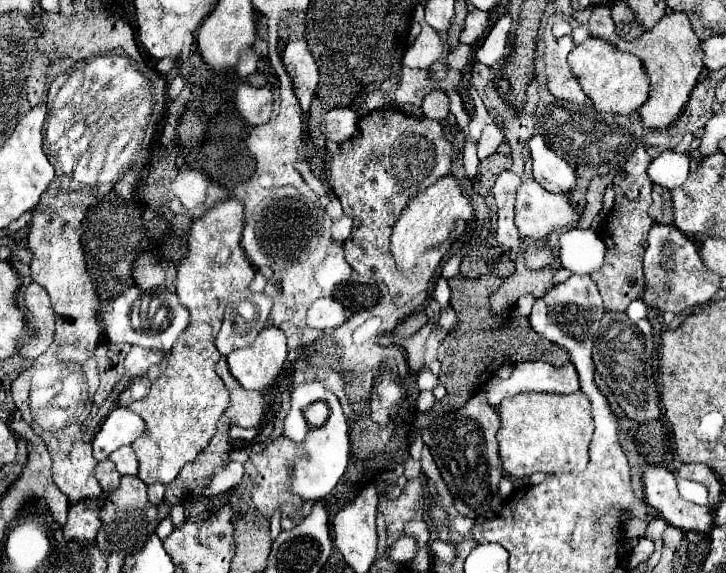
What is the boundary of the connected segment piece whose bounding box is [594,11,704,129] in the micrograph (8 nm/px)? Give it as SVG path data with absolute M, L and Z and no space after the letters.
M672 11L666 13L650 31L644 31L638 39L626 41L626 39L612 39L612 35L594 35L602 37L608 43L614 43L618 49L638 55L650 73L650 93L648 101L640 107L640 117L646 127L668 127L682 111L682 107L690 99L690 91L696 85L696 79L704 67L702 63L702 49L700 39L692 31L688 17L684 13Z

